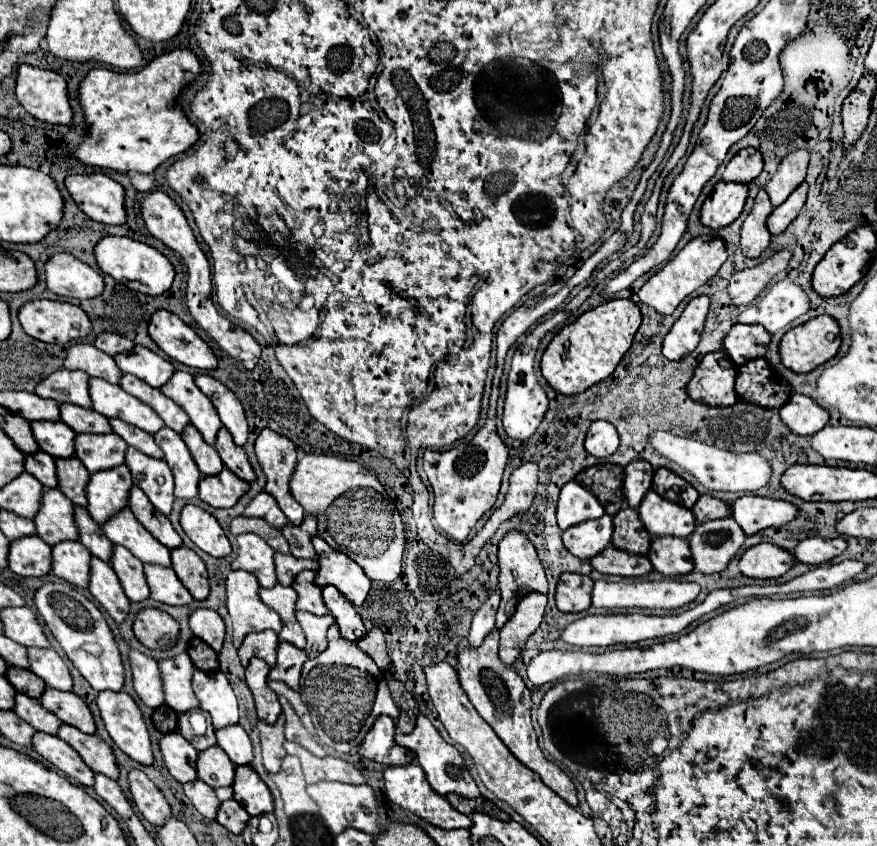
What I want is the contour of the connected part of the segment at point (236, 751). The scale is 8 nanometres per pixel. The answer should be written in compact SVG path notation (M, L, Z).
M235 724L231 728L217 730L217 744L227 752L227 756L237 766L245 766L253 762L253 746L247 732Z

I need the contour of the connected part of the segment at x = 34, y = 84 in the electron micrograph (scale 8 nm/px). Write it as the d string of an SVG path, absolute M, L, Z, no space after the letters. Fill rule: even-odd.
M19 66L17 100L35 118L49 124L71 124L73 110L67 96L67 82L51 70Z

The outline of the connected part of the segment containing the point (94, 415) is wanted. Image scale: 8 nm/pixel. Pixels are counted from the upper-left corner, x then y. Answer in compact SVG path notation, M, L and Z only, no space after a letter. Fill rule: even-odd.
M63 404L61 406L61 420L71 426L77 434L109 434L111 426L105 416L91 408L81 408L75 404Z

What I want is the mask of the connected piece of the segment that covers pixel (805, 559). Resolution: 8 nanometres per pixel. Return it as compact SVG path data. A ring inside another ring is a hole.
M815 536L815 538L801 540L795 548L795 556L803 564L823 564L823 562L829 562L829 560L837 558L839 554L843 554L845 548L847 548L845 538Z

